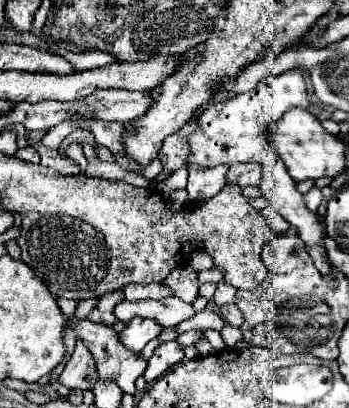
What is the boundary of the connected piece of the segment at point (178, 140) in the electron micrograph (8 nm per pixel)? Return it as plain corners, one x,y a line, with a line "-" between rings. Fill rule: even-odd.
193,116
181,130
177,130
173,136
167,136
163,142
163,148
159,152
159,160
163,164
163,170
177,170
187,166
189,156
189,134
193,134
199,128
199,116

